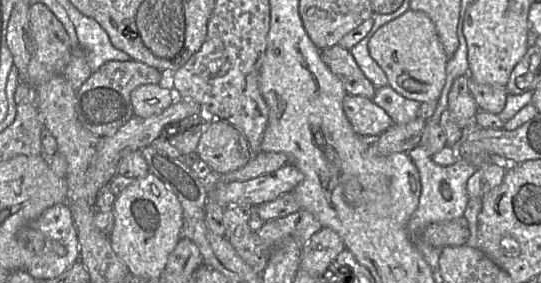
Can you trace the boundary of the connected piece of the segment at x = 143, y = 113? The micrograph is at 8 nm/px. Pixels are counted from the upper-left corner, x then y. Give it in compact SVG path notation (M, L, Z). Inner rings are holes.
M158 84L141 85L131 93L131 104L135 116L148 118L160 114L178 98L176 90Z

